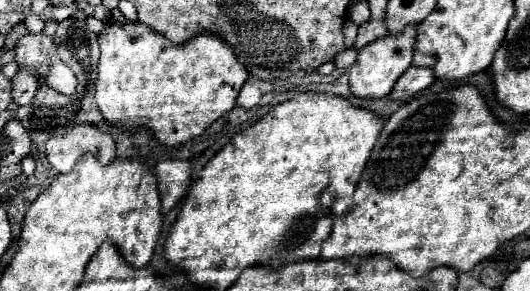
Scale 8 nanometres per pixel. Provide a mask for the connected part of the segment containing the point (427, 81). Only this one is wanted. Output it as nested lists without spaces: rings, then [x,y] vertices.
[[[410,66],[396,82],[394,90],[390,92],[390,96],[394,100],[410,100],[412,96],[416,96],[418,92],[426,90],[432,82],[434,82],[434,70],[428,66]]]

